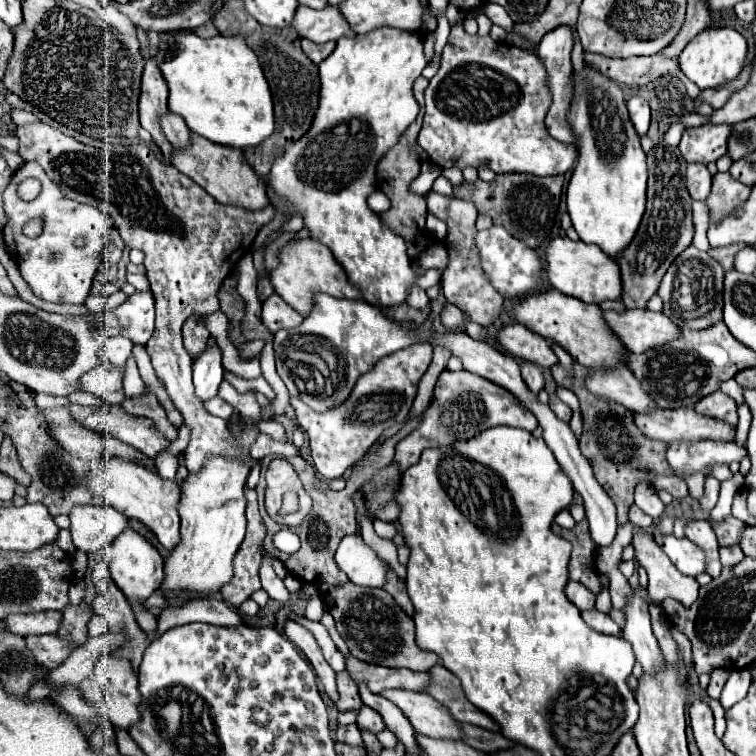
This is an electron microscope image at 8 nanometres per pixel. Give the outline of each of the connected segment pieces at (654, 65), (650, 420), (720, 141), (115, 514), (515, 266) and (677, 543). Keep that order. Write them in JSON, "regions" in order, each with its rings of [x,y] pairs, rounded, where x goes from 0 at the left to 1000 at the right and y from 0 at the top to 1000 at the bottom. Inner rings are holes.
{"regions":[[[[772,69],[772,85],[791,93],[799,101],[804,101],[812,108],[831,111],[831,114],[852,114],[852,111],[868,106],[870,101],[889,98],[889,101],[897,101],[899,106],[906,106],[905,112],[914,131],[919,131],[926,123],[921,111],[913,107],[897,90],[894,79],[876,77],[873,71],[868,71],[868,74],[833,74],[828,79],[817,79],[817,77],[802,77],[796,71]]],[[[857,542],[857,545],[836,545],[839,561],[844,569],[860,582],[889,585],[892,579],[944,579],[944,582],[971,582],[974,569],[960,563],[960,558],[950,558],[944,553],[934,553],[921,548],[918,542]]],[[[931,164],[923,169],[907,169],[899,185],[899,201],[910,217],[947,214],[960,204],[960,183],[966,180],[966,167]]],[[[108,667],[98,669],[93,680],[95,717],[111,730],[130,730],[140,725],[167,696],[169,685],[146,667]]],[[[651,299],[646,304],[632,307],[630,323],[635,331],[635,347],[640,354],[640,362],[648,368],[653,381],[667,389],[669,394],[680,394],[680,389],[696,392],[704,386],[714,370],[717,349],[704,328],[698,328],[693,320],[685,320],[680,312],[675,312],[664,299]]],[[[865,701],[865,709],[876,709],[870,714],[876,728],[902,759],[921,765],[934,757],[934,730],[923,720],[910,712],[894,712],[889,706],[878,709],[870,701]]]]}

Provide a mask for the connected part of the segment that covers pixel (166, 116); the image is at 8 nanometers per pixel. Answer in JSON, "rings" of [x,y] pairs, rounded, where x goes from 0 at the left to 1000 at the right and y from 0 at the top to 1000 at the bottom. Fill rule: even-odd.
{"rings":[[[222,146],[222,148],[212,151],[209,164],[228,193],[249,193],[249,175],[251,172],[238,151],[230,151],[228,146]]]}

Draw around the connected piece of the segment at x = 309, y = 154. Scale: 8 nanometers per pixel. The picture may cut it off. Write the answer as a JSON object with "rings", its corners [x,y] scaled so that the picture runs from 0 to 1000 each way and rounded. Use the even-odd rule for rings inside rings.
{"rings":[[[505,34],[484,45],[471,45],[468,50],[450,50],[444,66],[423,82],[423,140],[410,177],[402,177],[394,188],[389,188],[389,193],[378,193],[376,206],[365,209],[357,225],[357,243],[362,254],[378,267],[392,270],[392,278],[399,278],[410,312],[439,331],[447,349],[458,357],[460,373],[479,384],[479,394],[487,402],[508,407],[534,402],[545,378],[563,384],[582,373],[579,357],[569,357],[563,362],[548,360],[537,336],[537,320],[516,307],[500,283],[484,272],[487,257],[495,254],[495,222],[500,212],[526,188],[529,177],[553,153],[553,135],[548,132],[545,111],[563,85],[566,79],[558,48],[548,40]]]}

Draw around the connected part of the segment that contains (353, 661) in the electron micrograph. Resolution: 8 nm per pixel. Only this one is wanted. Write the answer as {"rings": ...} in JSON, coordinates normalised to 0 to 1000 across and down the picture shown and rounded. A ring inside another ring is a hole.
{"rings":[[[468,868],[458,870],[458,886],[468,902],[481,902],[489,913],[505,915],[505,910],[534,910],[558,915],[563,910],[563,902],[569,899],[566,889],[545,889],[537,884],[511,884],[511,881],[495,881],[484,878]]]}

